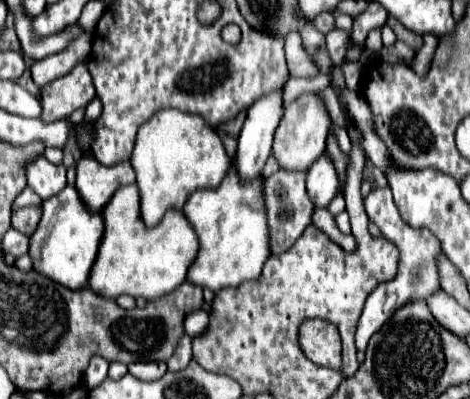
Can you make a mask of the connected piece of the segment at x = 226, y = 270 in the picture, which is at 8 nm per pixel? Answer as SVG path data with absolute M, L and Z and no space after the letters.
M230 166L226 178L216 190L196 190L188 198L182 212L198 234L200 244L196 258L188 268L186 282L194 282L200 288L218 292L260 276L262 266L270 256L262 176L248 184L240 184L238 176L234 174L234 166Z

